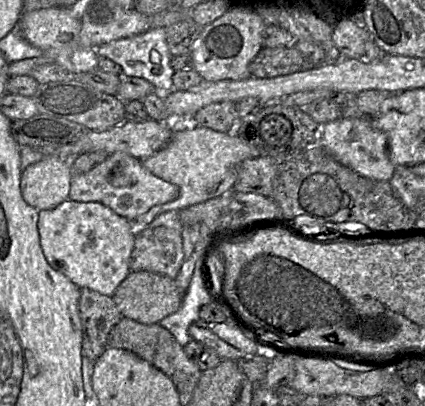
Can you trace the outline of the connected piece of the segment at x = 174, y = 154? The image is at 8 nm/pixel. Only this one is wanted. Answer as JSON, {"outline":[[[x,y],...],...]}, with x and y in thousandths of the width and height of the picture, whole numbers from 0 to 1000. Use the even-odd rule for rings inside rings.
{"outline":[[[424,303],[412,315],[412,325],[395,355],[372,372],[360,384],[332,394],[339,411],[372,438],[416,456],[421,461],[421,483],[416,490],[358,510],[348,522],[327,532],[315,549],[315,564],[332,557],[348,557],[372,530],[416,517],[424,520],[445,507],[461,505],[487,493],[522,483],[529,475],[541,475],[553,456],[560,409],[581,392],[593,392],[612,384],[612,372],[567,345],[551,328],[520,328],[482,313],[452,310],[447,303]]]}

